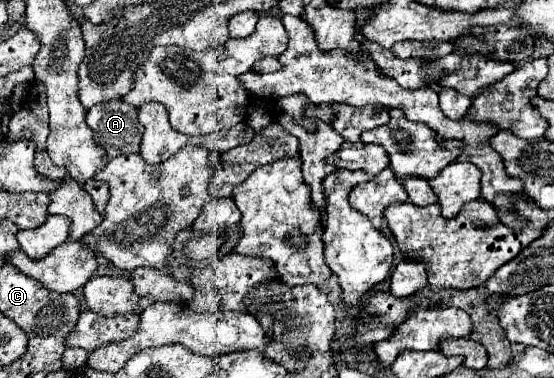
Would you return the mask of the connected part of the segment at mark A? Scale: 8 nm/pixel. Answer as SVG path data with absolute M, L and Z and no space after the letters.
M121 98L91 106L87 126L95 132L95 142L103 146L111 158L133 154L141 148L143 126L137 120L137 108Z

